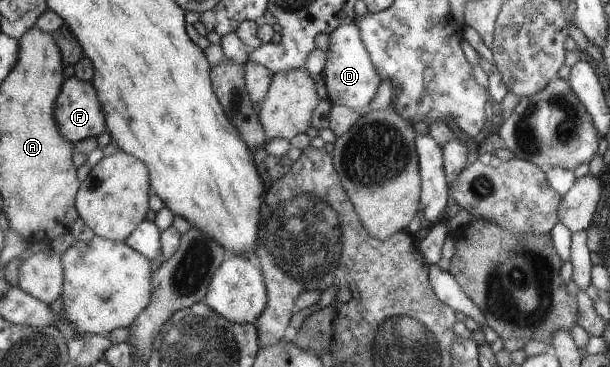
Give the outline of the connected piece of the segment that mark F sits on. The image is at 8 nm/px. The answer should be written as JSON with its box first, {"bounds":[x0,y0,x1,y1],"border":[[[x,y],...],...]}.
{"bounds":[55,75,108,144],"border":[[[76,75],[63,83],[63,90],[60,92],[55,107],[55,120],[60,135],[73,144],[108,132],[107,115],[104,104],[100,101],[99,91],[93,82],[81,80]]]}

